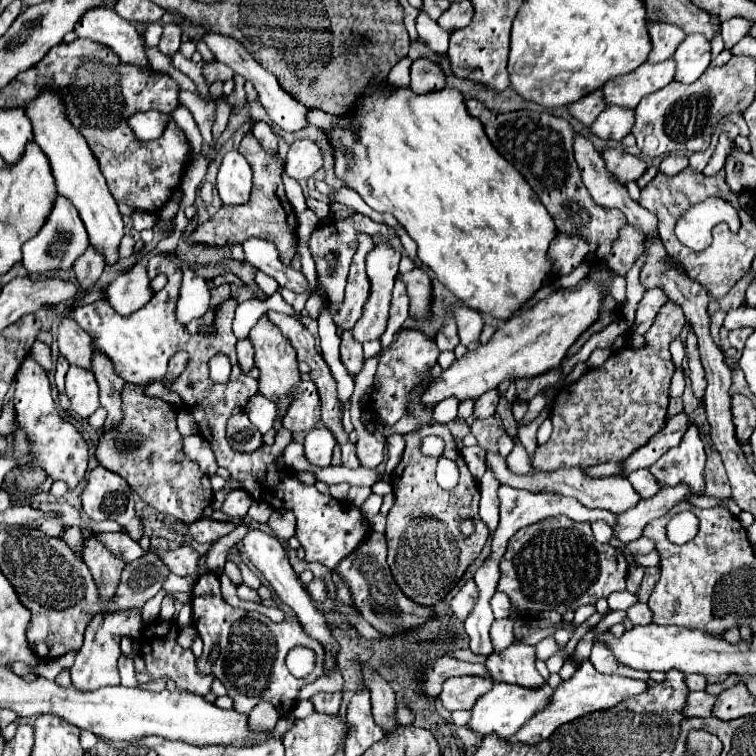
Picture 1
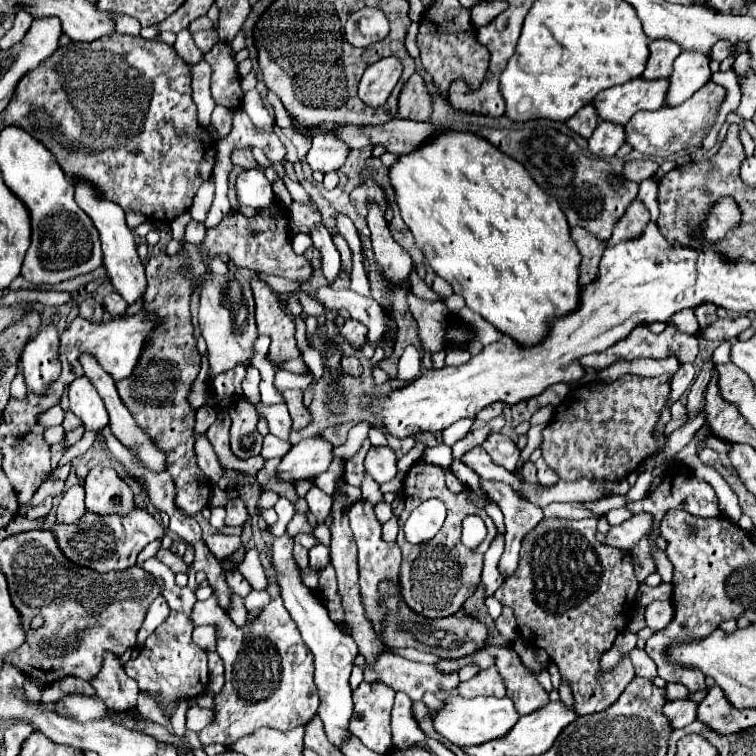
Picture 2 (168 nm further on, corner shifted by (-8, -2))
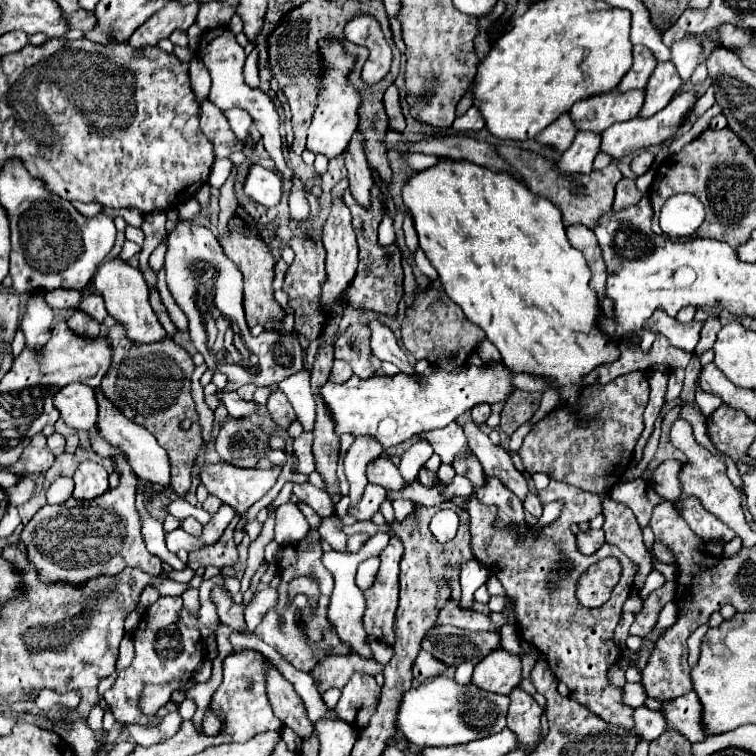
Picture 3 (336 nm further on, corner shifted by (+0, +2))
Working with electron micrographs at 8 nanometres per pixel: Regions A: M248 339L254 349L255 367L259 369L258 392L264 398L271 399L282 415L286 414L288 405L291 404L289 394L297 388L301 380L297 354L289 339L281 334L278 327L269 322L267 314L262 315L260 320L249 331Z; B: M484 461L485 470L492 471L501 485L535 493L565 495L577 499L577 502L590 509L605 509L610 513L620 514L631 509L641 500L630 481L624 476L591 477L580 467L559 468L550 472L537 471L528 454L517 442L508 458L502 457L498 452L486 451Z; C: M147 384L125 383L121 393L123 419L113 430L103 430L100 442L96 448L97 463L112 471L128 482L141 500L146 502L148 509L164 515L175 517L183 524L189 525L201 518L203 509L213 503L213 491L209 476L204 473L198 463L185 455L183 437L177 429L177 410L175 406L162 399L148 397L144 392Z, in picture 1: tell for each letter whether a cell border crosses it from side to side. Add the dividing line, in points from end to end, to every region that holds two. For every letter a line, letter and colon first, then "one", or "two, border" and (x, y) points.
A: one
B: two, border (505, 458), (505, 463), (514, 472), (524, 474), (536, 470)
C: one

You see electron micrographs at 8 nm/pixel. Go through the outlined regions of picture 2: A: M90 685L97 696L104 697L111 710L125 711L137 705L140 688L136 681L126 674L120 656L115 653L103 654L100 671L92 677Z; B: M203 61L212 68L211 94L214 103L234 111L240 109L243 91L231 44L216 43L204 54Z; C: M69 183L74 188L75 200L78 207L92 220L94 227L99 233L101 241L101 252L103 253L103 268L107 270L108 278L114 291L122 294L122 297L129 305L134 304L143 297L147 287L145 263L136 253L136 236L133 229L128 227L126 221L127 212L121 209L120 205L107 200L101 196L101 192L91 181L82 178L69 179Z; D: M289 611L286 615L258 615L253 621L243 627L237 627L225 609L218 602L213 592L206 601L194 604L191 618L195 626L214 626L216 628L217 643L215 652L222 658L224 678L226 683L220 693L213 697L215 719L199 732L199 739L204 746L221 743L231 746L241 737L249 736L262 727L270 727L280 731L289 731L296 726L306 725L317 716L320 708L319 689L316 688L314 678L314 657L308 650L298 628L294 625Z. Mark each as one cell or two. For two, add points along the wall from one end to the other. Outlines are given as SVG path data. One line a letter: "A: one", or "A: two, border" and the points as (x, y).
A: one
B: one
C: one
D: one

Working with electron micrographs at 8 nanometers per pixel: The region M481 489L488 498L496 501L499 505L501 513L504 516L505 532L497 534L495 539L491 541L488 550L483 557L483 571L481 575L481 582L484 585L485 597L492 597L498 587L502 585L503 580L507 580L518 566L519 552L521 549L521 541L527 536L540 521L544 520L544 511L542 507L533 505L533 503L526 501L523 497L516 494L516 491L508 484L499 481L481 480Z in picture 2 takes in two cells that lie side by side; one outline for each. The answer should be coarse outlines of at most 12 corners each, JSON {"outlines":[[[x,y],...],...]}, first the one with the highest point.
{"outlines":[[[481,480],[504,516],[501,580],[516,572],[521,541],[544,520],[542,507],[508,484]],[[505,532],[497,534],[483,557],[481,582],[485,597],[502,585],[498,563],[505,549]]]}

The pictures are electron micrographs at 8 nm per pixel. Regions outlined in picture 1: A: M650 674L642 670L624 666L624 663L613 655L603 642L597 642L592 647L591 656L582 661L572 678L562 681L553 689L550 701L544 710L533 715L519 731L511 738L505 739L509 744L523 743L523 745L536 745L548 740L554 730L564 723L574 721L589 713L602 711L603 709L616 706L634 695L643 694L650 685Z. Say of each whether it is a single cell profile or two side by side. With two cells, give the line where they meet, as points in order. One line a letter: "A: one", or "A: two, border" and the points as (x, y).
A: two, border (589, 657), (591, 664), (602, 673), (618, 673), (633, 678), (648, 679)

